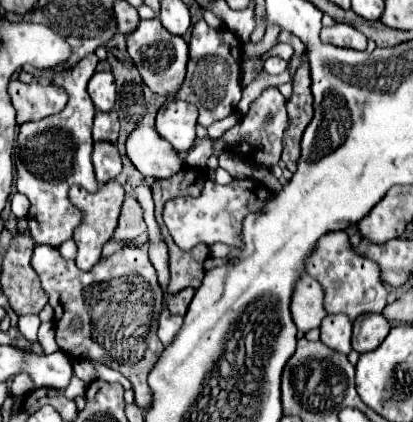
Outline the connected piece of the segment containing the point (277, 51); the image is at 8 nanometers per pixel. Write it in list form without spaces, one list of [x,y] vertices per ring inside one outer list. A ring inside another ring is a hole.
[[[281,43],[276,45],[274,48],[272,48],[269,52],[267,52],[265,55],[263,54],[261,56],[261,66],[259,69],[255,71],[255,78],[260,74],[260,72],[263,69],[263,64],[266,59],[266,57],[269,56],[277,56],[282,58],[285,61],[289,61],[290,57],[293,55],[294,50],[290,44],[287,43]],[[289,57],[289,58],[288,58]]]

